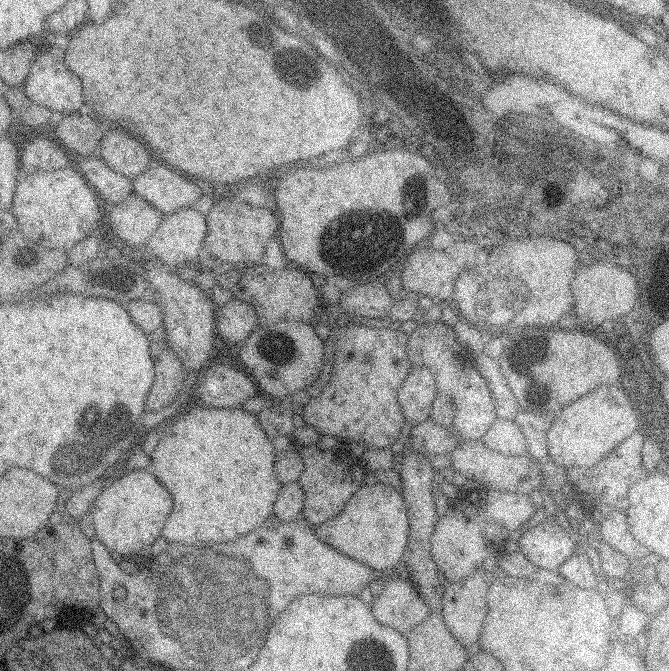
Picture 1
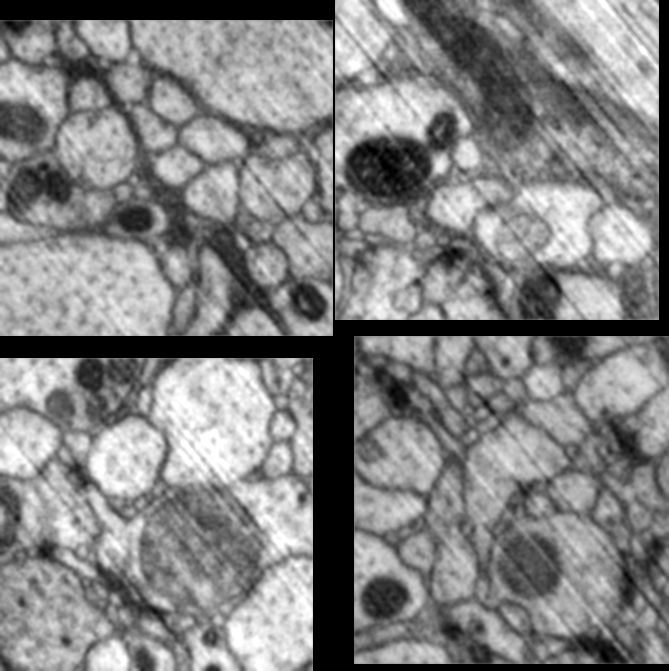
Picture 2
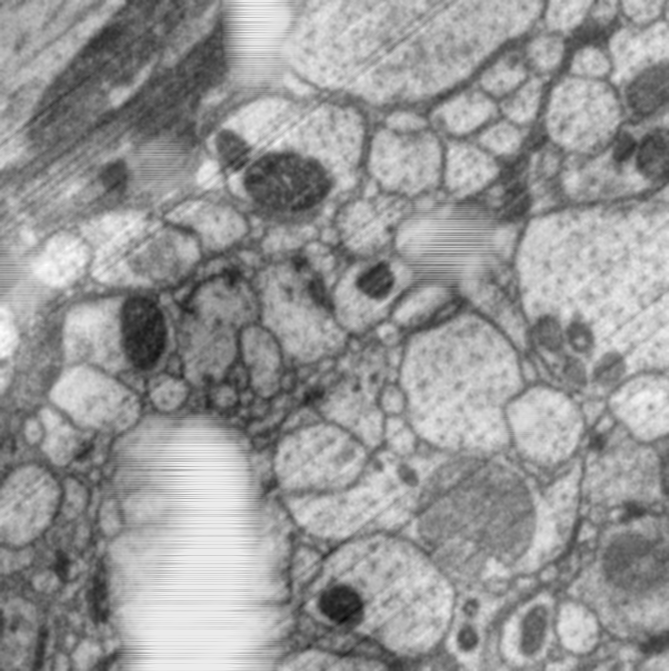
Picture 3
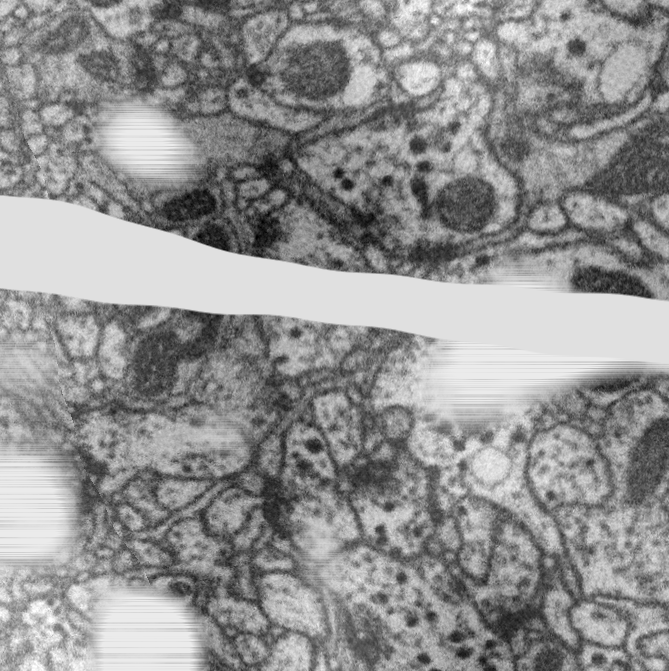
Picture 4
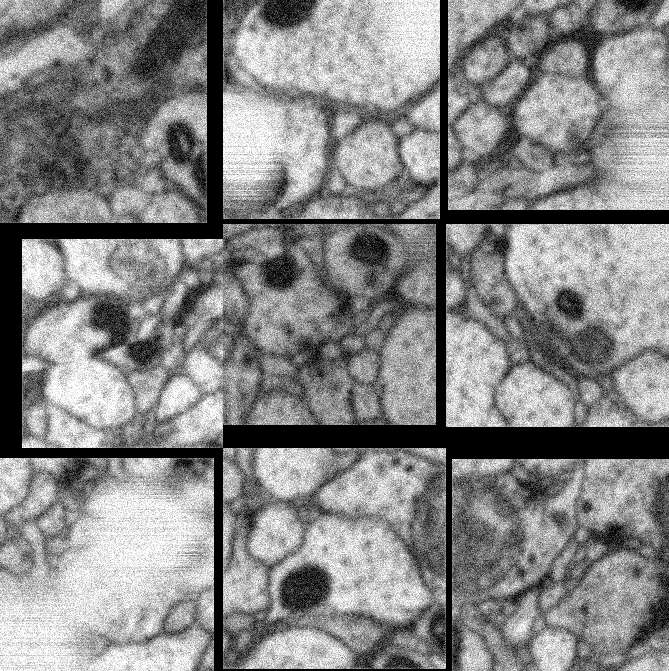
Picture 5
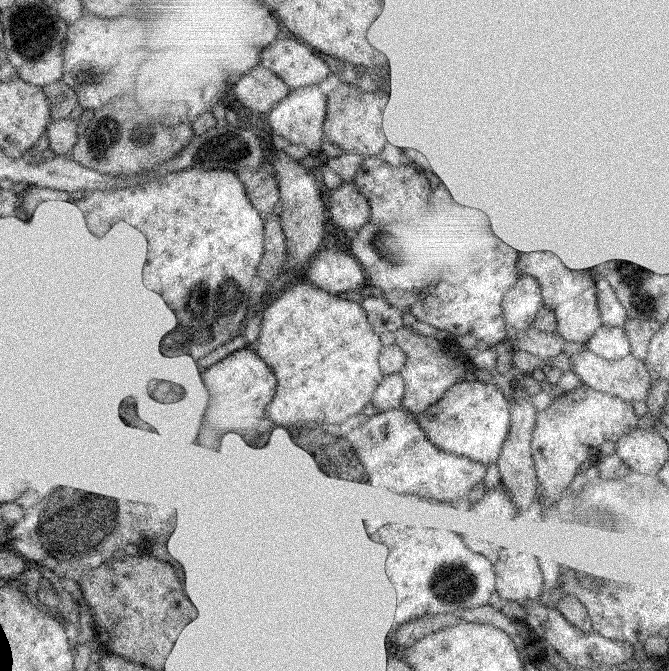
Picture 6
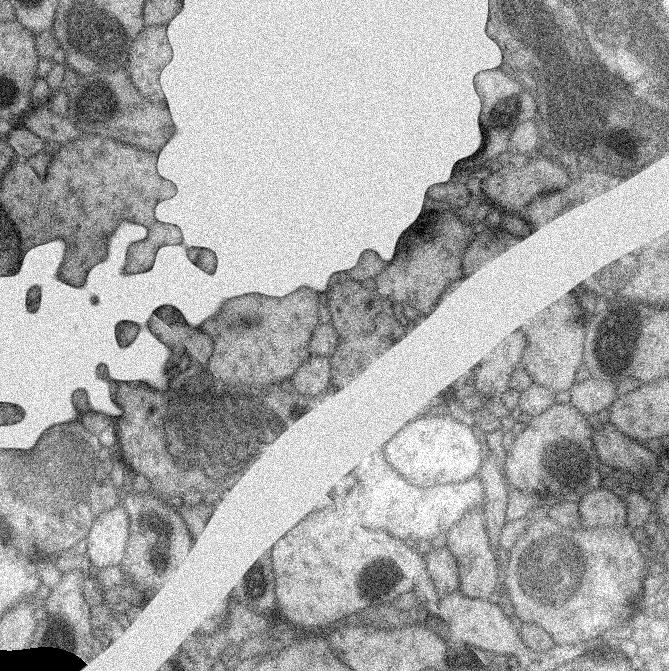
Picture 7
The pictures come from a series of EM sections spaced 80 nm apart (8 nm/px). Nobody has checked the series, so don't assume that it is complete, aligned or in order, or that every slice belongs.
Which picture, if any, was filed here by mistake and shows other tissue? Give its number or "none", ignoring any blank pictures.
4

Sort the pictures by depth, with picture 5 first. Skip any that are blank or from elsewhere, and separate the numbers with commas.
5, 1, 6, 2, 3, 7

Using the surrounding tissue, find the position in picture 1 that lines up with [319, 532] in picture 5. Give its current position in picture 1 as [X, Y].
[356, 604]

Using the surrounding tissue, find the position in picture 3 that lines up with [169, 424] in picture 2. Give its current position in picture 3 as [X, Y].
[502, 390]

